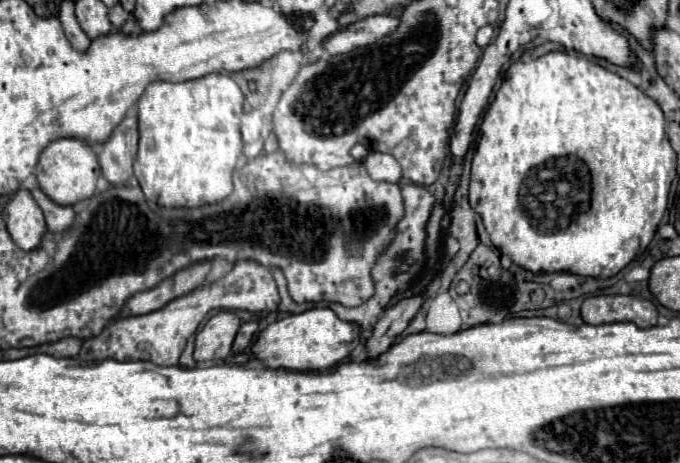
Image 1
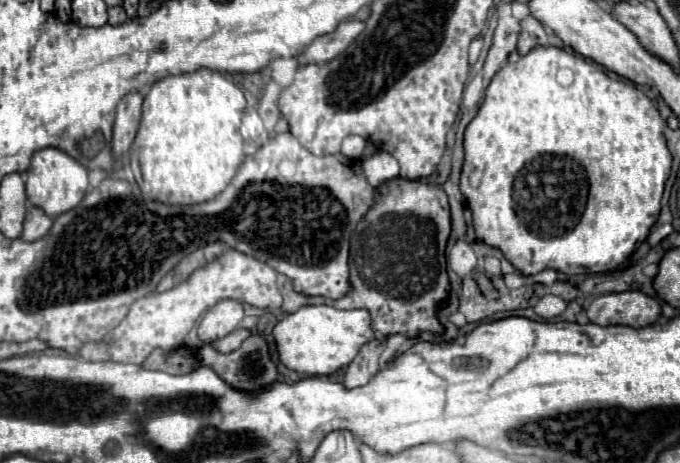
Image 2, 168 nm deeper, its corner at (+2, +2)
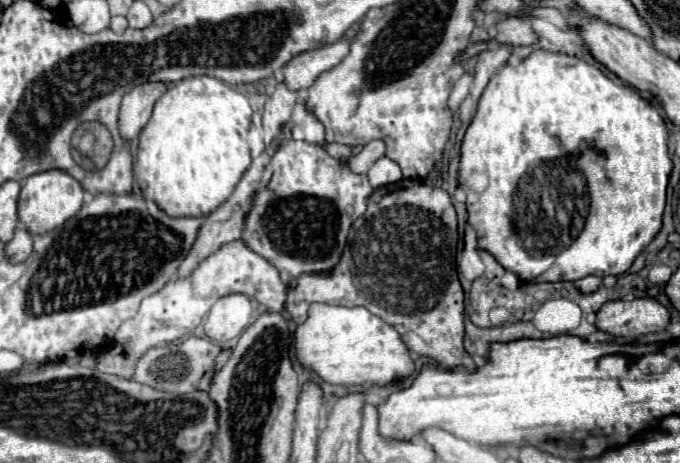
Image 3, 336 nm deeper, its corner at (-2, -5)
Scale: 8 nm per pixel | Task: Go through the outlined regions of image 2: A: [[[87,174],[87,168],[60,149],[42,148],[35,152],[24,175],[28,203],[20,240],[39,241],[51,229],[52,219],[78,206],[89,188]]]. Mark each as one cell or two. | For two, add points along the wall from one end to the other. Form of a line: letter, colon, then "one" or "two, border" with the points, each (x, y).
A: two, border (28, 203), (30, 202), (39, 207), (51, 219)

